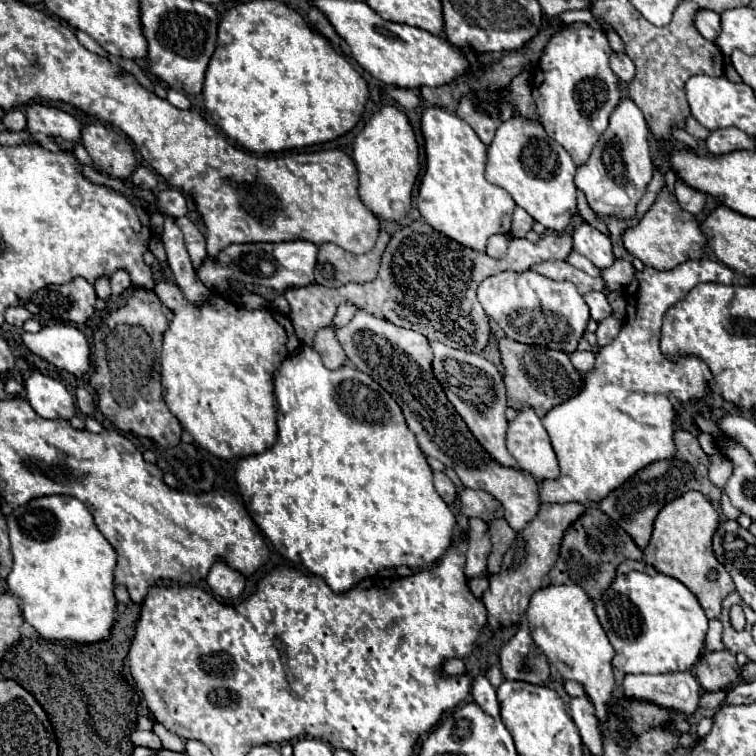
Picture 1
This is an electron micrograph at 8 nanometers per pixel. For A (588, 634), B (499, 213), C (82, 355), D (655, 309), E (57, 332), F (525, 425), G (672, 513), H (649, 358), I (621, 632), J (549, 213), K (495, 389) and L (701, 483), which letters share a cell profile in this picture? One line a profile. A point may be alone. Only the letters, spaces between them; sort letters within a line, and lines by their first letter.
A
B
C E
D H
F
G
I
J
K
L

